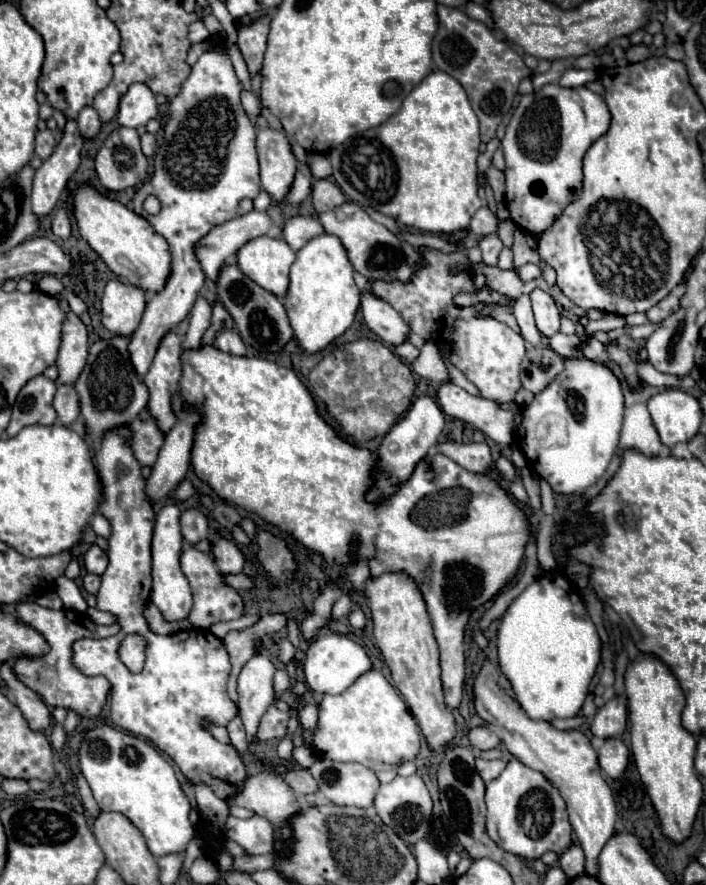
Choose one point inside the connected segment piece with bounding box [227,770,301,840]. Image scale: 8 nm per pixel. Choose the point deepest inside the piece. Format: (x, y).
(266, 794)

